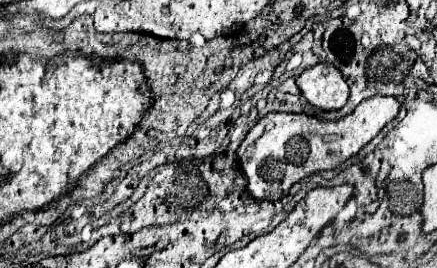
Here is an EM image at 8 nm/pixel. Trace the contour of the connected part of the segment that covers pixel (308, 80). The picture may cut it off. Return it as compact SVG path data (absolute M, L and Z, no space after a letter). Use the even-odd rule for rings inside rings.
M318 63L296 79L304 99L322 111L338 111L348 101L350 89L342 73L330 63Z

